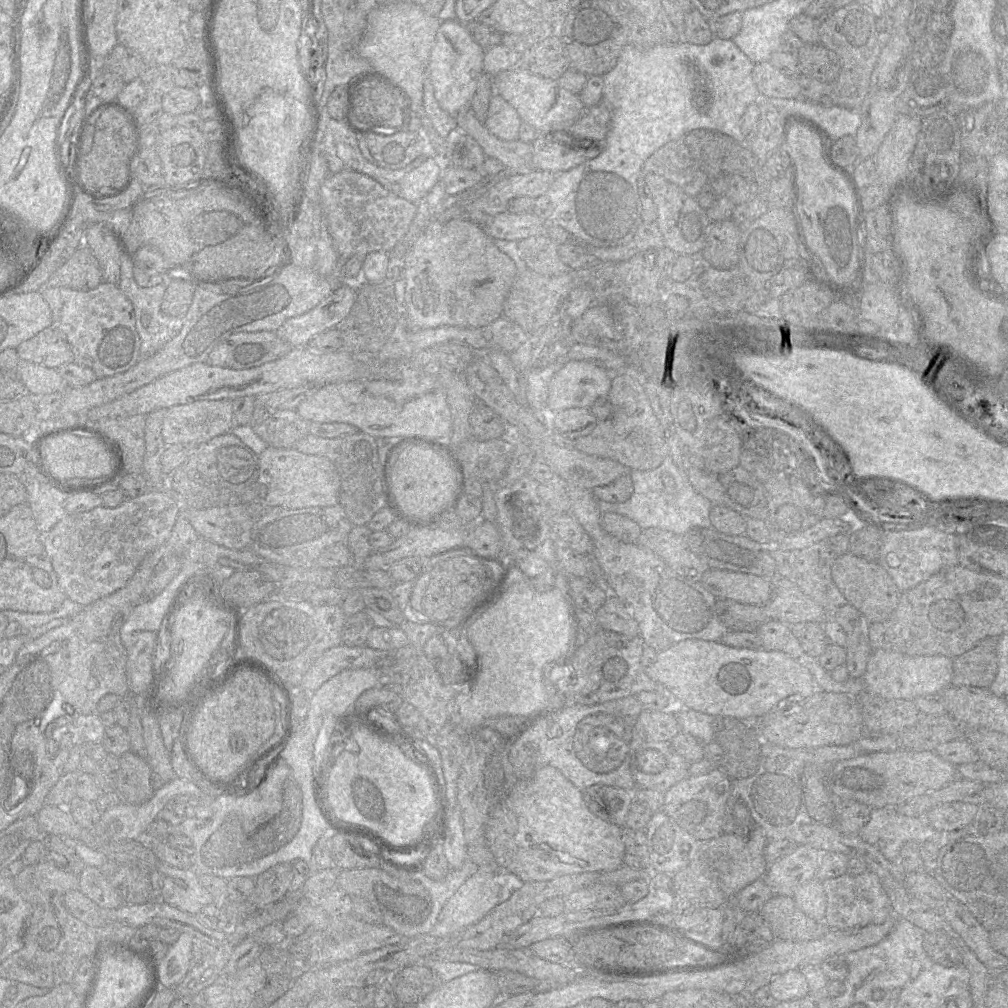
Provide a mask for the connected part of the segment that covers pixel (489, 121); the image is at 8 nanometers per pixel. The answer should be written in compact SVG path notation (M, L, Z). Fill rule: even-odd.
M492 94L484 126L496 138L505 142L516 141L521 120L516 110L499 95Z

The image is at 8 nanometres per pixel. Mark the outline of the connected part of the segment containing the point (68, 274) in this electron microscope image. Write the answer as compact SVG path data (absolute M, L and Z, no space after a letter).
M81 245L50 277L46 287L67 287L88 291L102 282L102 270L92 251Z

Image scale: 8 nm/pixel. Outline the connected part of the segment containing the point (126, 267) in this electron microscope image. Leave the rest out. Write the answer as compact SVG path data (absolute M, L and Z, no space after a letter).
M121 254L118 287L133 305L136 330L140 338L140 360L142 360L154 355L180 332L184 324L184 317L166 315L161 310L161 302L167 282L162 282L152 287L141 287L134 279L133 267L134 264L128 257Z

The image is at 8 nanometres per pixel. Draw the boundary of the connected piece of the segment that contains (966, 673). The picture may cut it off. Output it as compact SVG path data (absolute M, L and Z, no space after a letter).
M986 638L952 659L950 685L988 688L997 673L998 638Z

